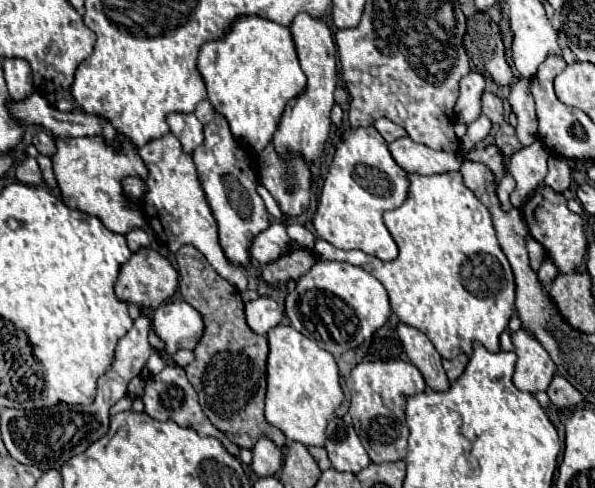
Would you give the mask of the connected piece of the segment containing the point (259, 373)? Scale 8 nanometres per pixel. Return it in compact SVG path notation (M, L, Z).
M192 245L180 247L176 253L180 273L182 299L192 305L204 319L204 335L194 349L194 361L184 367L188 381L200 397L202 411L210 423L226 433L240 449L252 449L260 437L270 439L276 447L286 445L286 437L278 429L270 429L264 419L264 395L266 395L266 359L268 341L264 335L256 335L246 325L244 303L234 285L218 277L210 269L208 261Z

